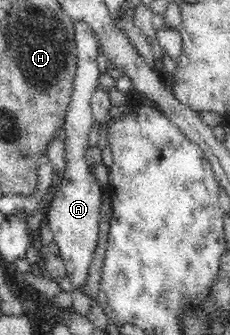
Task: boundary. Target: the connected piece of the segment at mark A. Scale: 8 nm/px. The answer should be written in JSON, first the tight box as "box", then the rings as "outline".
{"box":[46,20,102,290],"outline":[[[85,20],[74,22],[74,33],[77,39],[77,70],[72,90],[72,99],[66,112],[64,128],[66,139],[64,142],[65,167],[62,185],[57,190],[52,205],[46,213],[46,221],[50,224],[54,234],[55,244],[59,247],[60,257],[66,266],[65,276],[71,280],[77,290],[81,290],[87,282],[91,260],[95,248],[99,244],[99,214],[101,210],[102,188],[94,173],[87,165],[85,153],[89,148],[87,134],[91,130],[93,117],[91,113],[91,96],[98,87],[99,71],[97,56],[99,52],[98,35]]]}

